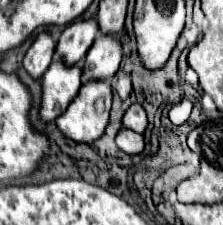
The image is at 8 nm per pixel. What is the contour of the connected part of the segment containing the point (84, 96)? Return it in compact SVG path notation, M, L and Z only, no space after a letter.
M106 82L82 84L78 96L56 120L58 130L76 144L94 144L108 124L112 88Z

